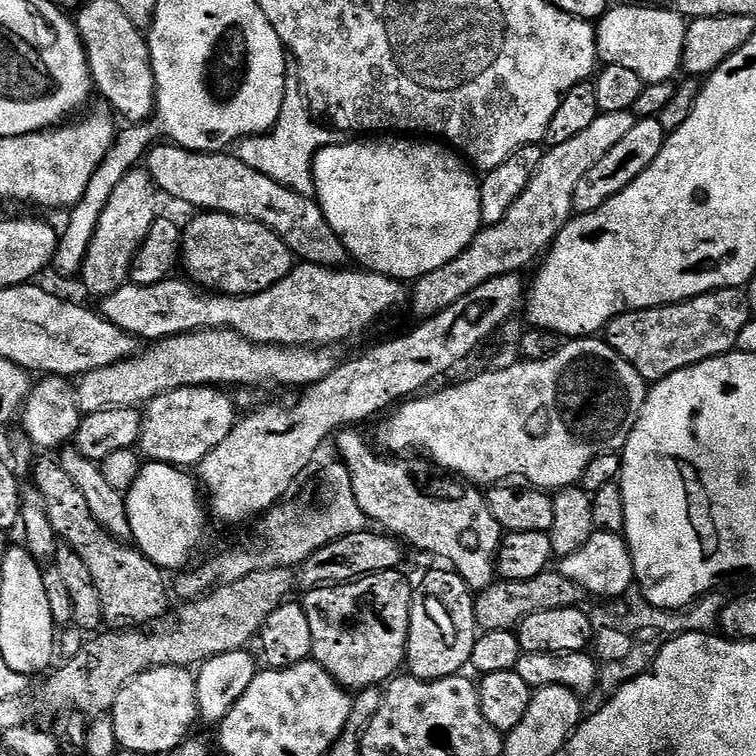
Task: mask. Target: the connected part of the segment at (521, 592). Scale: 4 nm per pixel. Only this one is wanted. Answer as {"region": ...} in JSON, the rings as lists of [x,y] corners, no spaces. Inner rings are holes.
{"region":[[[549,570],[538,574],[538,578],[530,578],[522,582],[497,579],[489,588],[482,590],[475,597],[476,627],[480,632],[519,629],[520,624],[530,614],[538,614],[542,610],[562,610],[563,608],[580,608],[586,600],[586,593],[578,582],[570,582],[566,574],[558,570]]]}

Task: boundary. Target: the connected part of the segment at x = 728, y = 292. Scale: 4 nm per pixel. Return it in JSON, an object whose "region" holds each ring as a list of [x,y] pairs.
{"region":[[[719,288],[680,304],[618,314],[608,323],[602,336],[619,356],[638,370],[645,382],[655,382],[698,362],[733,351],[738,334],[742,334],[753,316],[754,306],[744,288]]]}

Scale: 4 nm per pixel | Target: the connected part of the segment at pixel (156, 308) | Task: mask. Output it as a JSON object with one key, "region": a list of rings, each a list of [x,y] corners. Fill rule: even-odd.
{"region":[[[300,262],[293,267],[290,275],[282,278],[282,282],[270,286],[270,290],[249,296],[225,296],[211,290],[201,290],[187,279],[176,279],[169,278],[150,286],[131,282],[123,284],[114,290],[114,294],[99,301],[98,311],[114,322],[118,330],[126,330],[126,334],[142,342],[165,340],[168,336],[187,332],[226,328],[229,332],[253,340],[255,344],[328,348],[370,331],[387,312],[394,311],[406,300],[406,288],[401,281],[352,266],[327,268]]]}

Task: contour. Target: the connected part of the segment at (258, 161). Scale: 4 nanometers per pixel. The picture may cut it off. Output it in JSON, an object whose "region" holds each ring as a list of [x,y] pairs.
{"region":[[[289,63],[286,70],[286,90],[282,98],[282,114],[278,114],[278,122],[261,136],[248,136],[239,141],[235,145],[234,154],[239,160],[246,162],[246,166],[258,170],[258,174],[266,174],[266,178],[274,178],[274,182],[298,194],[315,197],[316,183],[312,167],[316,155],[338,140],[337,133],[331,127],[323,128],[319,123],[323,124],[309,108],[308,98],[300,86],[300,65]]]}

